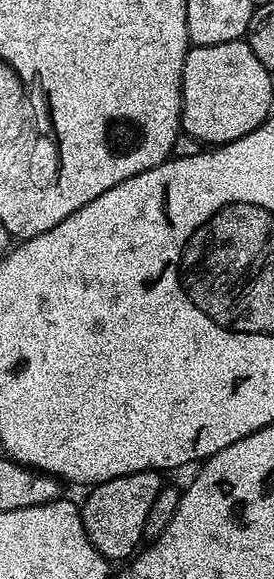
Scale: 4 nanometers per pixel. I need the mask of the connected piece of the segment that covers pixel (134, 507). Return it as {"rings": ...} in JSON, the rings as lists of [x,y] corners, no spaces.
{"rings":[[[157,470],[123,474],[119,478],[111,478],[102,484],[94,484],[86,491],[89,493],[86,494],[85,501],[80,501],[79,504],[83,530],[87,532],[87,538],[91,542],[91,546],[95,546],[95,550],[99,550],[99,554],[104,556],[106,560],[110,562],[122,560],[121,562],[125,562],[138,551],[139,545],[142,543],[140,540],[143,540],[145,536],[147,514],[151,511],[151,505],[155,502],[159,490],[163,487],[161,476],[162,473]]]}

